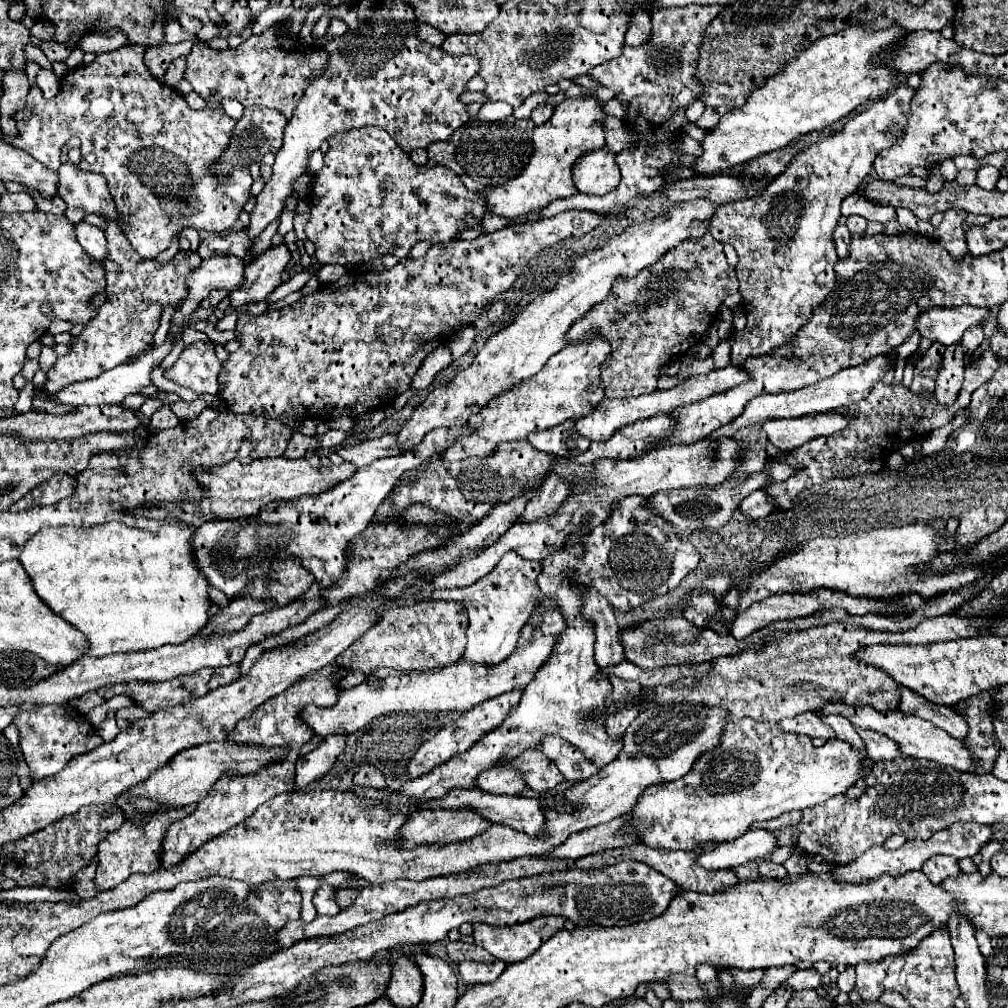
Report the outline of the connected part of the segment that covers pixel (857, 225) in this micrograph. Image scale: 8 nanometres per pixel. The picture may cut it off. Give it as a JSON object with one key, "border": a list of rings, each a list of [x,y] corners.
{"border":[[[850,216],[848,222],[846,222],[846,226],[848,226],[848,230],[852,234],[862,234],[866,230],[866,226],[868,226],[868,220],[862,218],[862,216]]]}

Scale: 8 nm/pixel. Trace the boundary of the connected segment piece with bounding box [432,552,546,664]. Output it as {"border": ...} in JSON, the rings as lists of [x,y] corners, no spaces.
{"border":[[[508,552],[498,566],[486,576],[466,588],[434,590],[432,600],[458,600],[464,602],[470,618],[468,644],[464,656],[472,662],[496,664],[502,662],[518,644],[520,628],[528,622],[534,608],[546,602],[546,596],[538,588],[538,576],[542,572],[540,560],[526,560],[514,552]]]}

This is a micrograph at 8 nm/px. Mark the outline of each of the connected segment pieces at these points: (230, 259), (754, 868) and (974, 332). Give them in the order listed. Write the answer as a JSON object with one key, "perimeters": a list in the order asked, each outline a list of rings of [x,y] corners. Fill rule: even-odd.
{"perimeters":[[[[218,256],[202,260],[194,276],[190,274],[190,294],[186,296],[186,300],[182,300],[180,310],[174,314],[172,322],[182,326],[210,290],[224,288],[232,292],[238,290],[238,286],[244,286],[244,268],[246,268],[244,260],[234,256]]],[[[746,864],[746,866],[740,866],[740,868],[734,868],[734,872],[738,874],[738,878],[744,882],[744,880],[754,880],[758,878],[758,864]]],[[[980,324],[976,326],[970,326],[970,330],[964,332],[962,336],[962,346],[964,346],[964,354],[966,356],[972,356],[974,350],[980,346],[980,342],[984,340],[984,328]]]]}

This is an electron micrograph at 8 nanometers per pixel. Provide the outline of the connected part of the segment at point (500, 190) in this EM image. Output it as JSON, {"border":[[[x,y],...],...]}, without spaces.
{"border":[[[566,98],[558,104],[552,118],[534,128],[534,152],[524,170],[500,186],[484,186],[478,190],[486,200],[486,212],[514,222],[526,214],[544,210],[552,200],[570,198],[576,192],[570,176],[576,158],[588,150],[598,150],[604,146],[602,118],[604,112],[600,110],[600,102],[596,98]]]}

